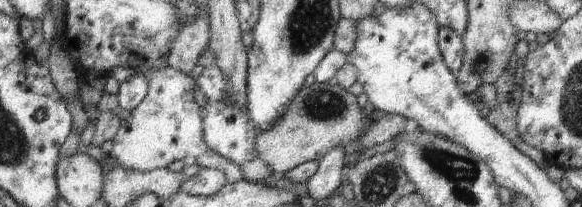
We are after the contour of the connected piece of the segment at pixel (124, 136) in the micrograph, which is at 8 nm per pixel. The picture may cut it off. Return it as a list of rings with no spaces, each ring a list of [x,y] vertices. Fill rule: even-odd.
[[[171,66],[149,72],[145,77],[149,84],[148,96],[136,110],[126,114],[121,129],[113,140],[113,151],[108,159],[117,162],[123,169],[136,172],[152,172],[180,161],[187,166],[197,164],[202,168],[222,171],[227,184],[243,181],[240,167],[227,161],[207,145],[203,114],[194,97],[196,79]]]

